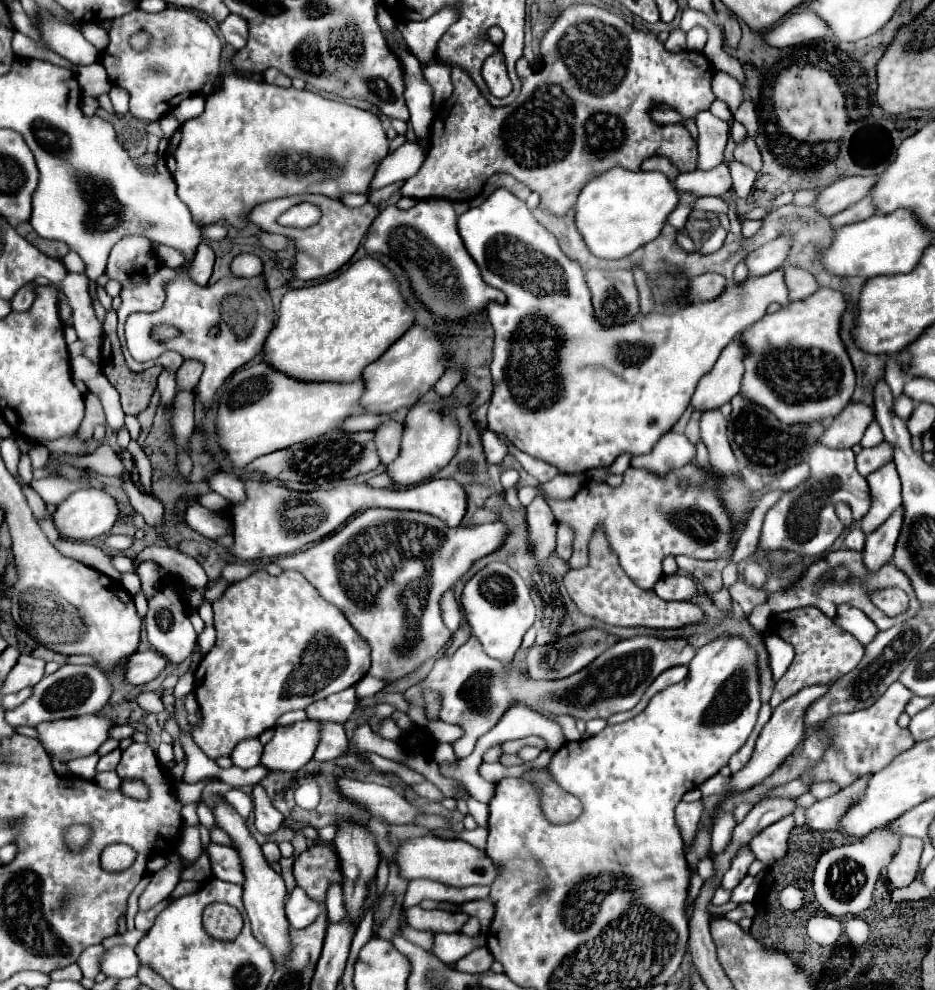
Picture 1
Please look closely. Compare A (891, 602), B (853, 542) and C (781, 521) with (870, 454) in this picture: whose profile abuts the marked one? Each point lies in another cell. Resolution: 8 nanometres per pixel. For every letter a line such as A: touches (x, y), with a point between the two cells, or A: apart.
A: apart
B: apart
C: touches (857, 468)

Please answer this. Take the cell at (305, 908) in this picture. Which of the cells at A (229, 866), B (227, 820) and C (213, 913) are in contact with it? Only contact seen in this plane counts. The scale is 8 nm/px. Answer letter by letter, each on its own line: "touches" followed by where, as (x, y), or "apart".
A: apart
B: touches (284, 910)
C: apart

